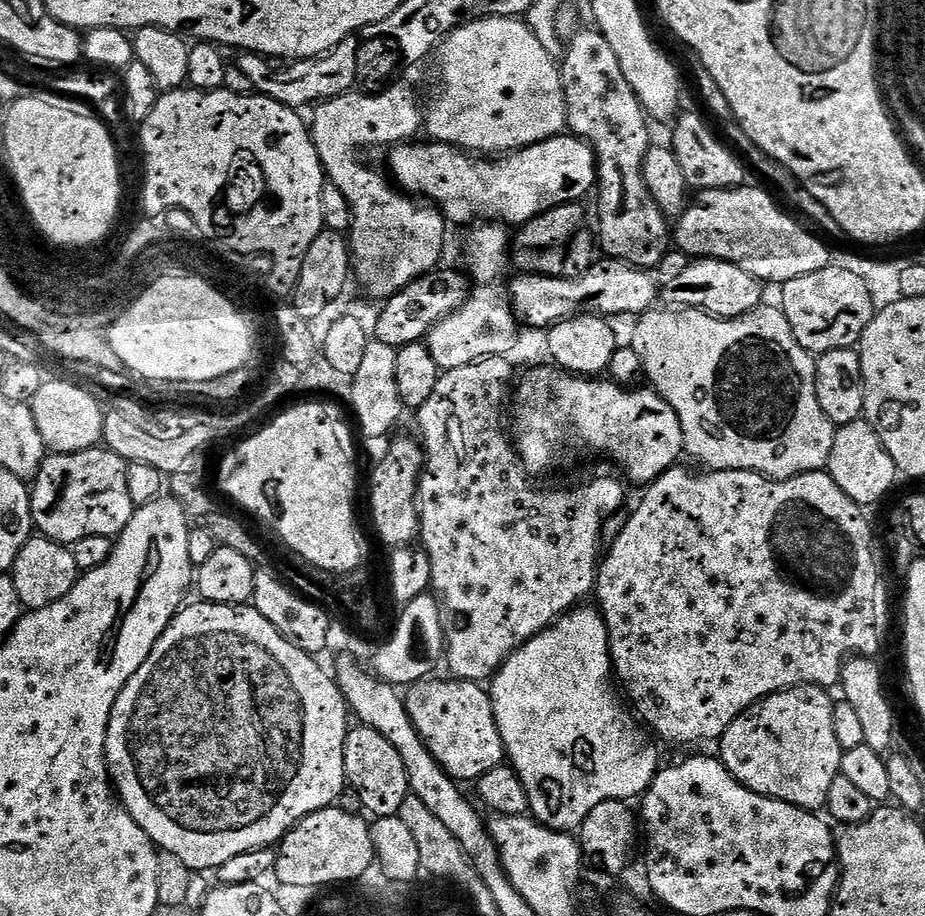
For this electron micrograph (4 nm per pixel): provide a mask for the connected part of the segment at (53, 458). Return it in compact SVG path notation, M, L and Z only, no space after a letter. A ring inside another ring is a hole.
M103 446L82 452L47 455L30 490L33 525L43 537L67 546L74 545L86 537L118 536L128 525L136 509L130 496L128 467L127 461L120 455Z

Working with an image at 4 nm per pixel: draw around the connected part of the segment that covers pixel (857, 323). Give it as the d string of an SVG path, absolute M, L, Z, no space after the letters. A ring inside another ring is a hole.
M837 266L786 281L781 292L784 293L778 304L790 322L790 330L794 330L794 338L798 338L800 345L813 354L856 348L874 315L870 291L865 282L850 274L849 270Z

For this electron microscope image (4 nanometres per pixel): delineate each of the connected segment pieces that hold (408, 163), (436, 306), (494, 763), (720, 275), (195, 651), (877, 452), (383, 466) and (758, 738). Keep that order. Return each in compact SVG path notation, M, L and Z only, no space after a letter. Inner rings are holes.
M571 134L551 136L528 148L521 148L519 152L491 159L481 158L455 144L442 144L439 142L409 142L397 144L387 153L388 164L392 167L390 176L405 193L416 198L423 198L439 208L445 221L452 224L475 225L477 222L503 222L508 226L519 226L535 216L541 216L551 208L560 204L579 204L588 191L597 187L596 182L596 155L590 145L584 140Z
M437 270L419 276L410 286L403 288L398 294L383 301L380 317L376 320L375 339L381 340L394 349L407 344L419 344L432 331L432 327L442 322L450 314L454 314L470 299L468 292L469 277L460 272L443 272Z
M425 678L420 683L411 685L404 696L404 704L408 708L408 713L418 730L418 734L430 750L430 754L434 754L434 758L448 771L448 775L457 782L465 782L464 780L476 782L488 771L503 765L506 760L504 743L494 718L492 697L485 689L484 692L480 689L483 687L479 683L471 680L436 679Z
M693 259L678 278L668 280L662 288L665 305L677 309L698 308L719 320L733 320L761 307L764 296L761 281L728 261ZM664 285L665 288L664 288Z
M195 603L181 607L162 638L158 638L154 650L150 650L150 658L142 662L138 674L134 674L134 678L126 682L122 694L118 694L108 723L106 758L108 774L125 810L131 814L134 822L138 822L138 826L142 826L142 830L146 830L157 849L176 854L191 870L219 870L238 854L279 845L285 834L311 812L321 812L323 808L333 807L339 801L336 799L346 792L344 743L350 731L350 713L333 673L329 669L327 672L316 661L319 659L315 655L298 650L298 646L270 626L270 622L266 622L256 608L242 604Z
M866 418L837 427L826 471L830 478L834 478L834 482L838 482L842 494L861 506L878 503L895 486L898 477L894 458L890 458L890 450L886 450L876 427Z
M404 436L388 448L380 465L372 472L372 524L389 548L407 547L420 535L420 518L416 511L416 493L420 490L420 473L424 470L424 450L419 439Z
M805 684L799 688L788 688L785 692L775 692L773 696L767 696L765 700L758 701L754 707L742 713L726 730L726 734L720 737L718 741L718 747L720 747L718 759L720 763L728 767L728 773L738 783L746 786L752 792L781 800L787 804L793 804L799 808L823 809L826 805L826 794L830 794L830 785L834 783L834 778L840 775L840 757L842 755L842 749L838 746L838 737L834 734L834 700L831 700L828 695L829 693L825 689L818 688L815 684Z

